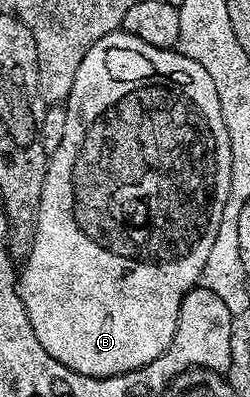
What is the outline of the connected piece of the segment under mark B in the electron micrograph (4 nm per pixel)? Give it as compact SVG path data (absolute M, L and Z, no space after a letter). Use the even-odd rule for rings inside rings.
M121 29L100 37L100 41L96 41L96 45L84 53L84 61L80 61L80 69L76 69L76 77L68 88L64 106L67 111L64 137L46 165L44 193L40 193L34 240L16 279L18 296L22 298L22 309L28 313L36 341L48 349L52 358L76 373L103 379L140 369L156 361L156 357L168 349L176 333L180 305L198 283L204 261L212 249L212 241L216 241L216 233L220 229L220 217L228 201L230 184L230 142L224 117L221 116L220 97L217 96L216 85L212 83L208 69L178 49L153 47L148 45L148 41L140 41L140 37Z

